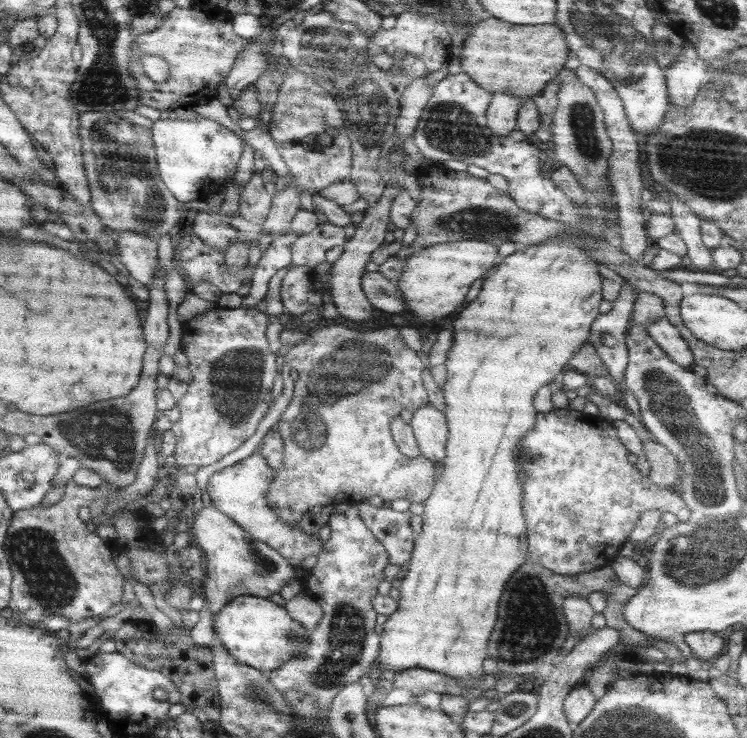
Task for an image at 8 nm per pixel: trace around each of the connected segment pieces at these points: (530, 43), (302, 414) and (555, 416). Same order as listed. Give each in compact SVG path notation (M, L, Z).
M487 18L473 26L458 59L461 72L483 90L530 98L563 68L568 54L563 33L554 24L516 25Z
M327 324L327 326L315 328L315 330L311 330L311 332L303 327L301 330L309 334L306 340L290 346L284 356L281 357L281 360L278 360L280 365L287 363L291 370L297 371L297 380L293 382L293 397L289 404L287 404L287 407L281 412L279 420L276 422L277 426L274 428L282 438L283 456L281 456L281 459L283 459L283 462L281 462L281 468L277 468L277 470L273 469L273 478L271 478L271 482L269 482L269 488L267 488L265 497L267 497L267 503L269 503L269 507L275 511L277 518L285 523L296 524L301 516L307 514L312 506L327 506L327 504L343 503L356 505L361 501L365 501L370 496L379 496L383 501L405 498L405 500L408 500L410 503L415 502L415 504L419 504L427 499L427 495L431 493L437 465L421 456L415 457L414 459L405 458L395 446L389 430L389 423L391 423L404 408L405 410L411 410L411 412L413 412L421 406L428 405L426 391L422 386L421 380L421 372L423 372L424 368L424 364L421 363L421 358L417 356L415 351L403 344L398 328L387 327L379 330L372 329L367 332L359 332L347 327L349 326Z
M569 408L536 412L535 424L519 440L517 450L515 457L521 474L526 560L529 558L552 573L571 576L610 565L643 511L669 512L679 522L685 522L689 516L689 509L677 494L651 484L648 477L637 471L627 448L619 442L612 423L597 415L585 415Z

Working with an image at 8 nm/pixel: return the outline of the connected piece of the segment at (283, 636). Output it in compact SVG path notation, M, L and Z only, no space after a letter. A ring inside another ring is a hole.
M239 595L225 603L213 617L212 632L229 656L265 674L309 646L310 631L291 620L282 606L255 595Z

